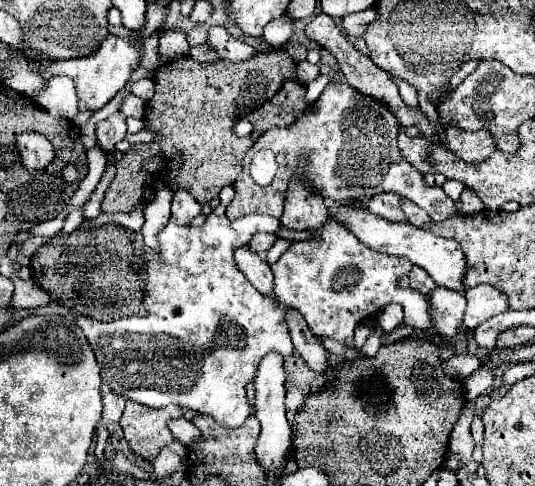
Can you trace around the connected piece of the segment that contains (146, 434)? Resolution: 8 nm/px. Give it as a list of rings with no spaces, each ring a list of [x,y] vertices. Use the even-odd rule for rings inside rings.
[[[127,400],[121,426],[129,450],[135,456],[151,462],[163,446],[169,446],[171,442],[177,440],[169,430],[169,420],[183,418],[183,414],[185,414],[183,406],[167,406],[155,410]]]

